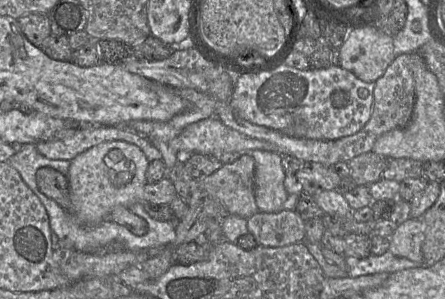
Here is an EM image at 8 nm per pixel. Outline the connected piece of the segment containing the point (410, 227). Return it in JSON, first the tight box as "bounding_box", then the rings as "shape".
{"bounding_box":[388,218,424,263],"shape":[[[409,218],[397,227],[389,239],[388,251],[392,254],[423,263],[424,225],[421,218]]]}

